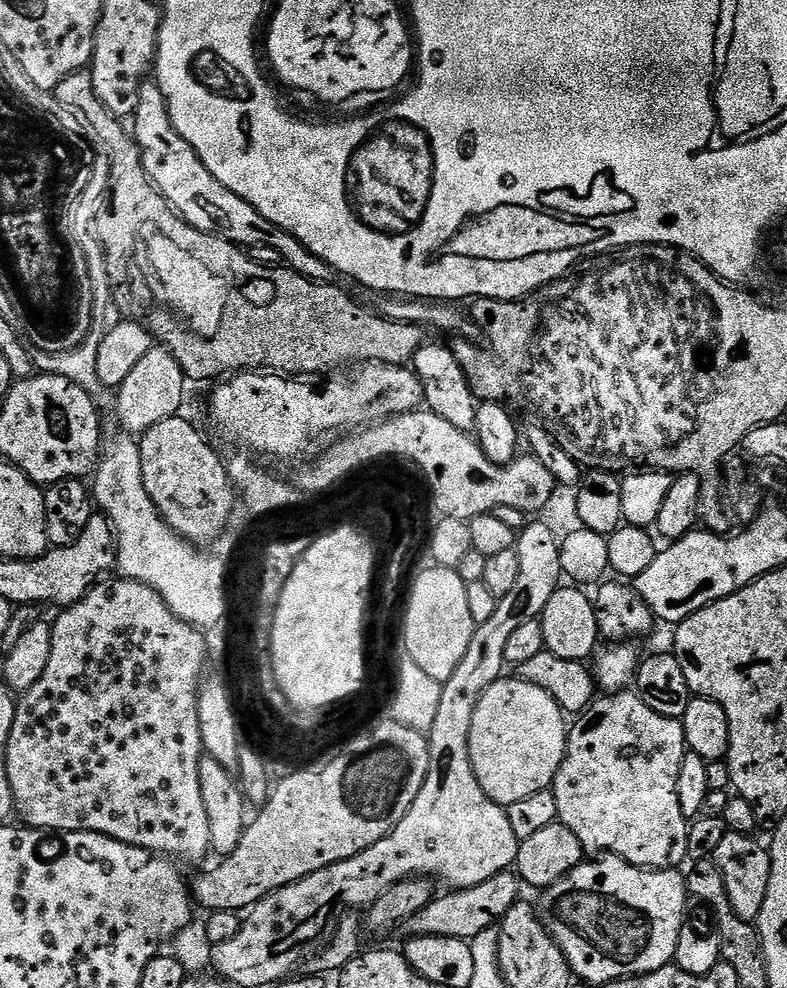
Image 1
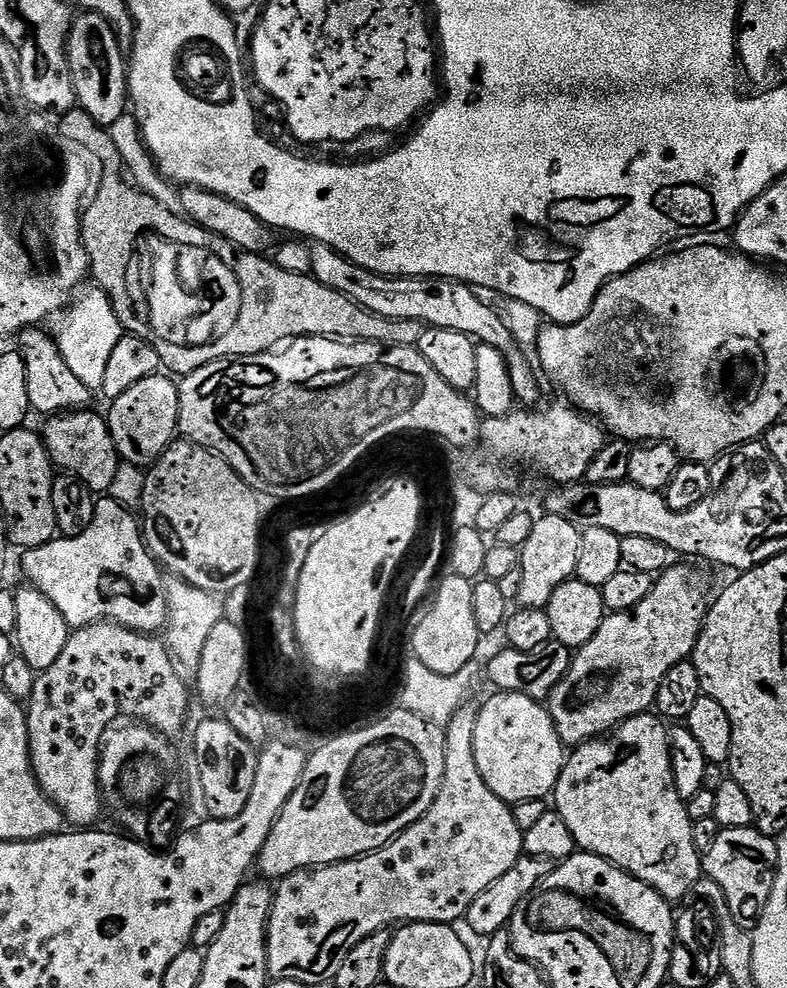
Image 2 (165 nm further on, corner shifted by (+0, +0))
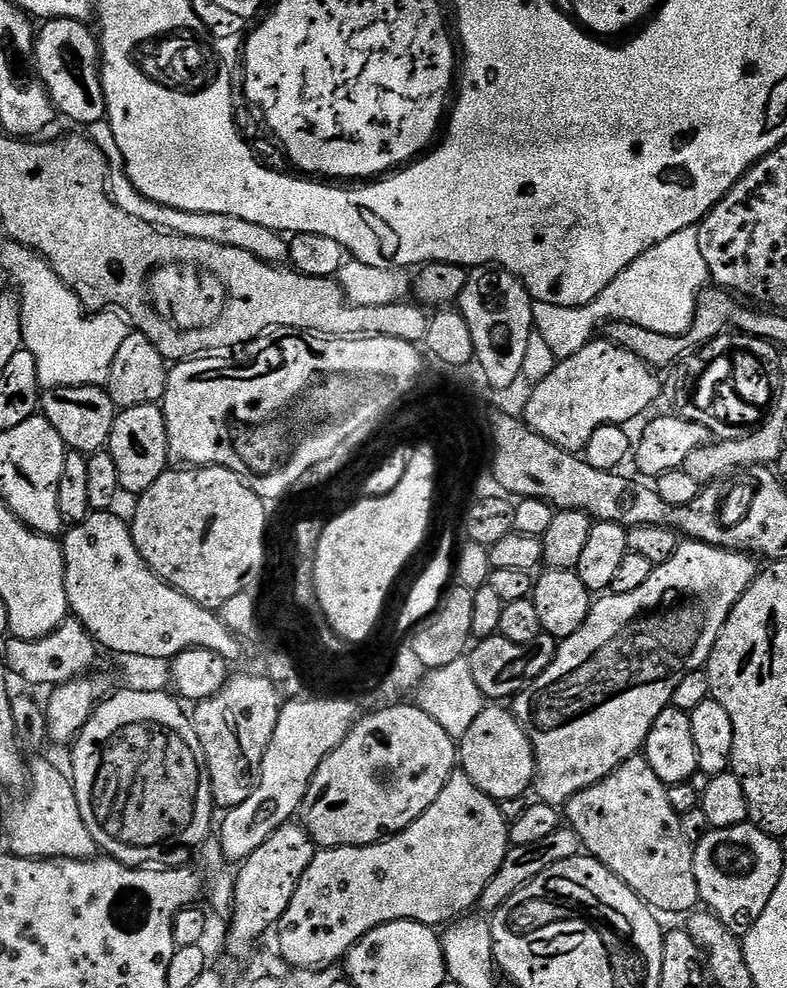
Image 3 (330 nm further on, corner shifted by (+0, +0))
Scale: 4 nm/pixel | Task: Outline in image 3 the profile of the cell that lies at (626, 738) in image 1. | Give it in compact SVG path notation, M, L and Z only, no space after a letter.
M637 754L618 766L604 780L574 794L566 805L566 820L578 834L583 851L605 864L623 884L634 890L634 894L641 896L649 908L660 914L688 914L701 903L698 882L694 878L694 845L686 838L686 834L682 834L681 816L676 813L674 806L670 806L668 789L669 785L663 784L658 774L650 770L650 762Z

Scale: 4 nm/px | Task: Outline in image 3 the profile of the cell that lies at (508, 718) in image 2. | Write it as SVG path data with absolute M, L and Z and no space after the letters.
M485 706L482 714L474 718L474 726L466 730L466 734L458 740L458 764L466 775L493 800L518 800L525 794L524 791L533 787L536 778L536 755L532 749L532 743L522 726L516 721L516 717L504 706Z

